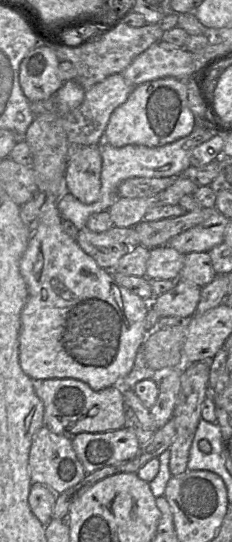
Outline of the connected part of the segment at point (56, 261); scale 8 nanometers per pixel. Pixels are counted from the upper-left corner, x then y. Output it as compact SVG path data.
M75 80L64 82L62 87L54 93L52 111L35 116L24 136L24 140L32 151L31 167L35 172L38 191L45 192L47 200L43 206L43 217L30 237L19 264L20 273L28 288L28 299L21 313L19 362L24 373L33 381L71 378L83 381L93 390L100 391L118 385L132 370L137 352L148 335L145 319L149 303L119 285L111 272L100 267L63 228L58 204L69 192L65 180L68 139L57 116L63 116L76 109L83 102L84 96L85 89L78 82Z

